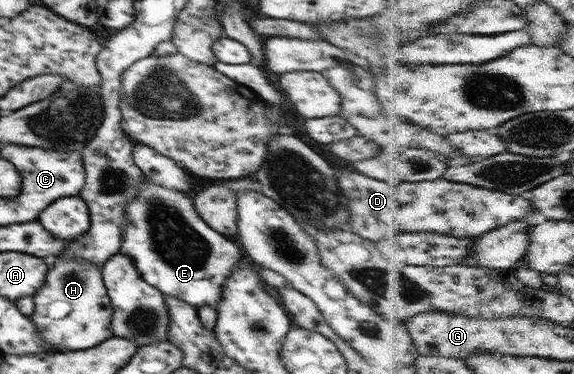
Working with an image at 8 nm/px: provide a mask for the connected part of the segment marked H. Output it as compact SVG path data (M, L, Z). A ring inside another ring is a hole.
M55 260L43 286L33 295L34 311L30 319L38 335L57 350L85 350L111 338L113 307L104 285L101 267L73 260Z

